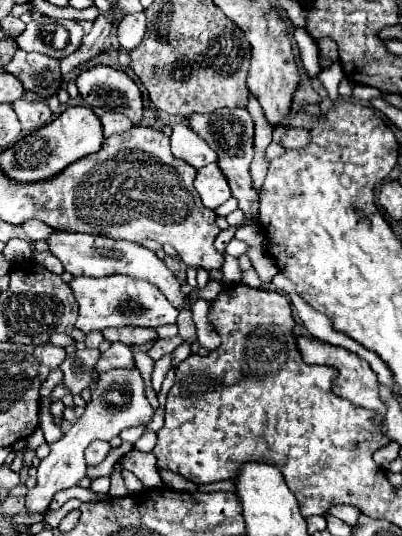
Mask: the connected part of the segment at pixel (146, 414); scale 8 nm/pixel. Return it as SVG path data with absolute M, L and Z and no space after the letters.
M133 367L131 371L119 369L119 371L107 371L107 373L99 375L97 387L91 393L85 413L63 435L63 439L49 444L50 454L41 460L37 468L37 485L33 489L29 489L25 495L25 507L29 509L29 513L43 515L57 491L73 487L73 485L77 485L79 479L85 477L87 463L81 455L91 441L95 441L95 439L111 441L115 435L119 435L127 427L145 427L151 421L153 413L155 411L149 405L147 395L145 395L145 381L137 367Z

